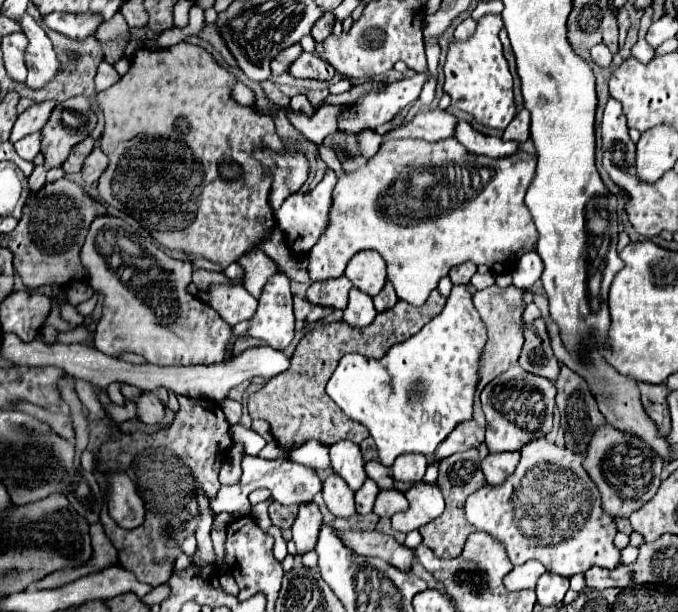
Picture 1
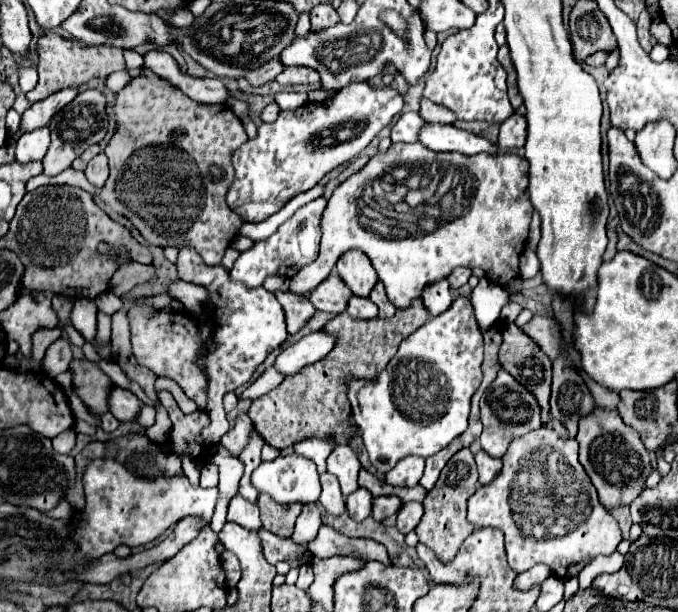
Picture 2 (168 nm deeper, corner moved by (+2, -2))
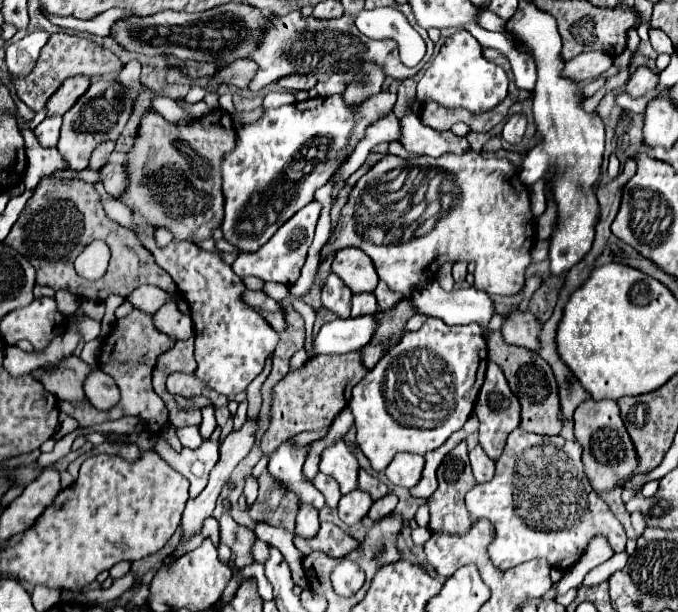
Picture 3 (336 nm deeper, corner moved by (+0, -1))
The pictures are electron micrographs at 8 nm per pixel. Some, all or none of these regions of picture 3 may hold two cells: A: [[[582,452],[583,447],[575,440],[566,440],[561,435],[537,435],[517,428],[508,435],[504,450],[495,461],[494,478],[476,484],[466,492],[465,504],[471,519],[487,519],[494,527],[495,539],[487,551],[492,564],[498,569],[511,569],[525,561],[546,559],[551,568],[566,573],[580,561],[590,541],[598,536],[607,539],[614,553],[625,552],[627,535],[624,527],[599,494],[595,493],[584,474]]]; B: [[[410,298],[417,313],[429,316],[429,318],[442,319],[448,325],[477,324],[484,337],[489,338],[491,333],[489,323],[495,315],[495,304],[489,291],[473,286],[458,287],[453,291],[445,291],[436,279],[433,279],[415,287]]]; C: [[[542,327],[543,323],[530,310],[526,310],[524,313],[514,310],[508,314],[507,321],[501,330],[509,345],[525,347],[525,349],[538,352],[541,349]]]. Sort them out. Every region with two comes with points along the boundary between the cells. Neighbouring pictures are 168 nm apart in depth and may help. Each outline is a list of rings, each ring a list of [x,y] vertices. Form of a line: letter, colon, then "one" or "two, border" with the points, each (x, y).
A: one
B: one
C: one

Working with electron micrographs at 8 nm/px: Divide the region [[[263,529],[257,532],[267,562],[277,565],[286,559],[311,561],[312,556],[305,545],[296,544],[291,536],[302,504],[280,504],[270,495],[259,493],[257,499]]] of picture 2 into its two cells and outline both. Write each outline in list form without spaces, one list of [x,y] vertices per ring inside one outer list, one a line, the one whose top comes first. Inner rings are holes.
[[[259,493],[257,506],[263,529],[276,534],[280,538],[292,536],[296,519],[302,511],[302,504],[280,504],[274,501],[270,495]]]
[[[261,529],[257,532],[267,562],[277,565],[286,559],[311,561],[312,556],[307,552],[305,545],[296,544],[292,538],[280,538],[268,530]]]

